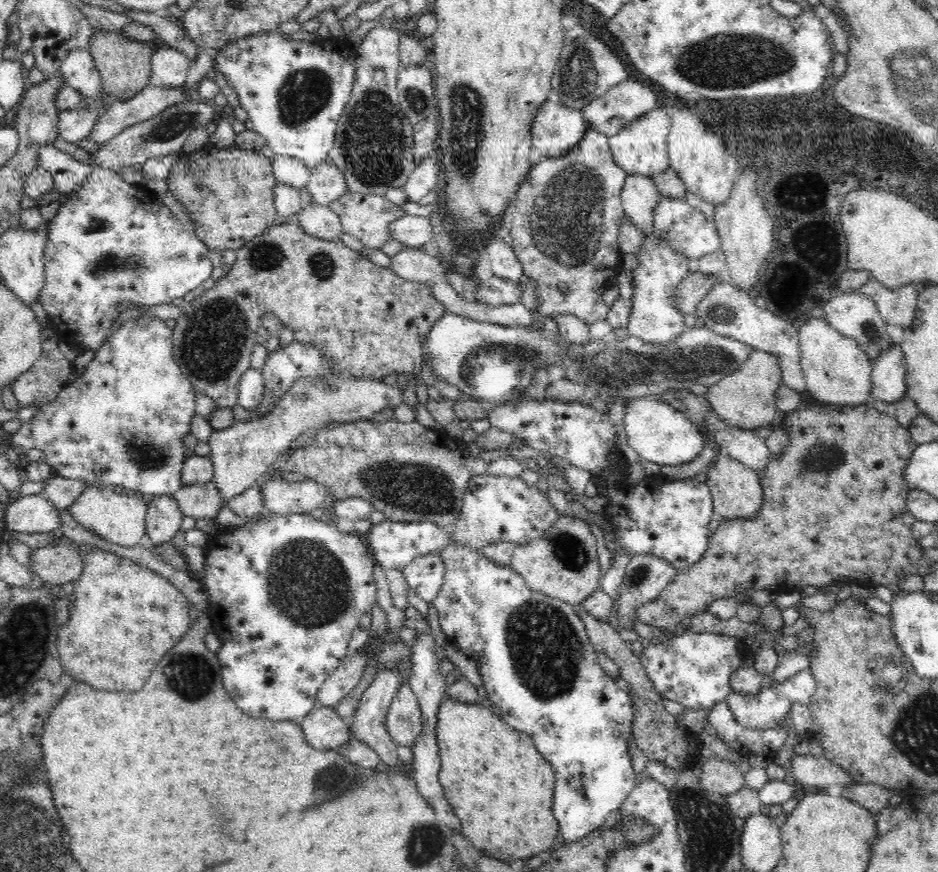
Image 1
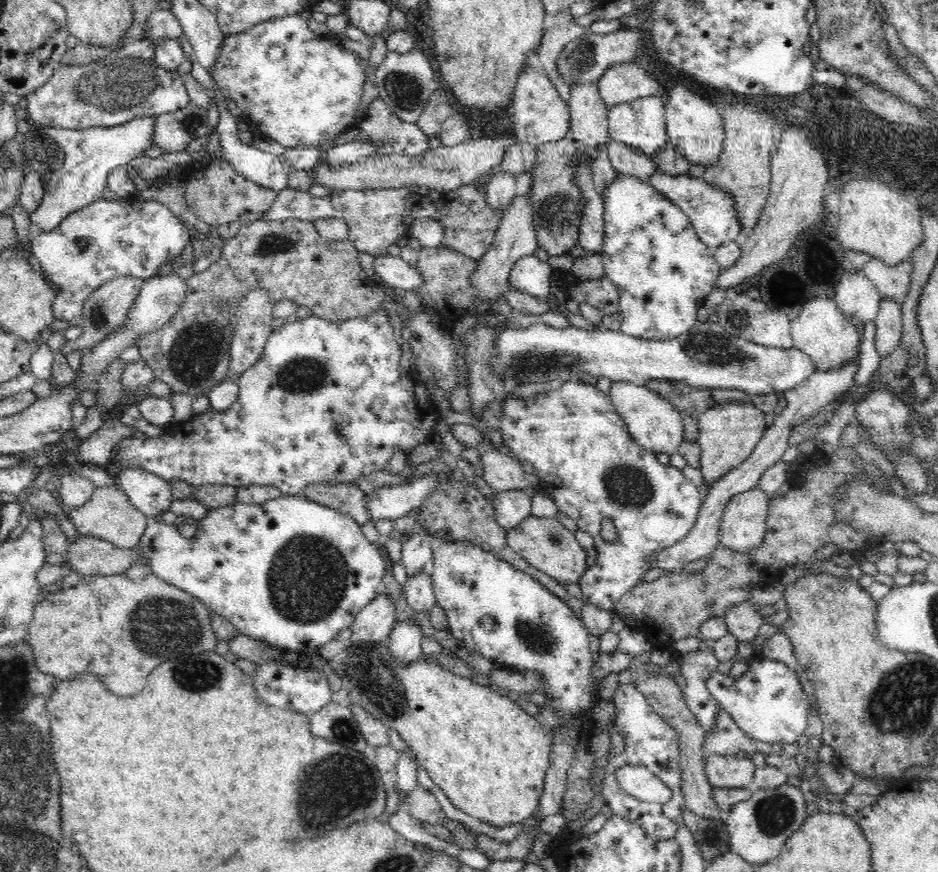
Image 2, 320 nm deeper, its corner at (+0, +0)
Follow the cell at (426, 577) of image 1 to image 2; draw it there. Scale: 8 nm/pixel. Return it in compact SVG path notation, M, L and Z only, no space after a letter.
M424 532L409 534L401 550L401 562L408 575L415 575L417 572L432 574L433 572L433 551L430 542L433 536Z

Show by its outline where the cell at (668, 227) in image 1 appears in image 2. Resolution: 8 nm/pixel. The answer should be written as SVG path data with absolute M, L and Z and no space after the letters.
M658 168L649 178L649 184L686 213L686 217L693 225L700 241L709 249L716 250L722 244L728 241L735 241L738 238L738 234L741 231L741 223L734 206L736 201L722 187L716 187L708 183L703 176L691 176L689 173L672 176L660 171Z

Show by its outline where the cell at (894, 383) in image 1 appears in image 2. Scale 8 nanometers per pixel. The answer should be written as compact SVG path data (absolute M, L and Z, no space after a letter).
M883 298L874 321L875 348L881 358L886 358L900 342L903 331L901 304L892 298Z

